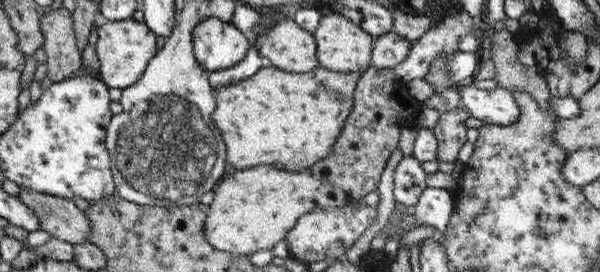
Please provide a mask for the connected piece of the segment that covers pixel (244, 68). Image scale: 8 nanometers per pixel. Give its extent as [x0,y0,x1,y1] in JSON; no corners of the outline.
[207,46,266,88]

